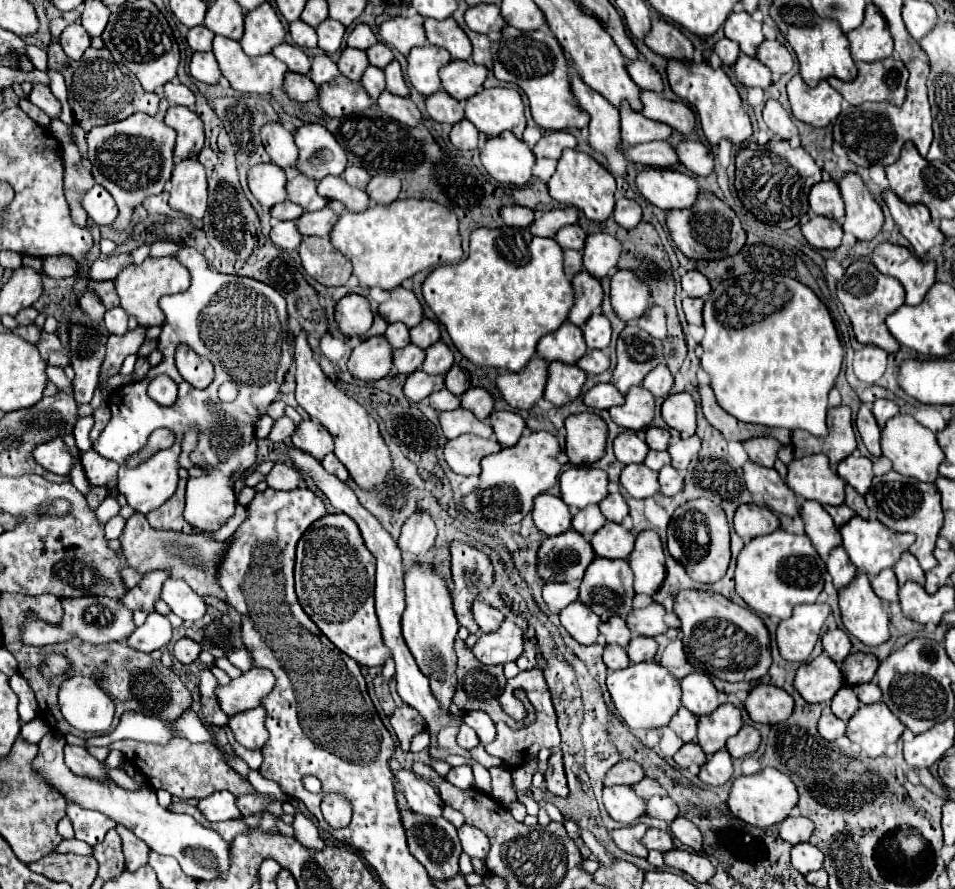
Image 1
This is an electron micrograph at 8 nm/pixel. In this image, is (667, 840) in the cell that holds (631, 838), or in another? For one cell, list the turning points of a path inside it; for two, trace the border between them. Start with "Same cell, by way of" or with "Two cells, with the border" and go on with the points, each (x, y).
Two cells, with the border (650, 828), (646, 832), (646, 835), (643, 837), (642, 840), (643, 845), (645, 845), (645, 847), (647, 847), (647, 849), (650, 850)

